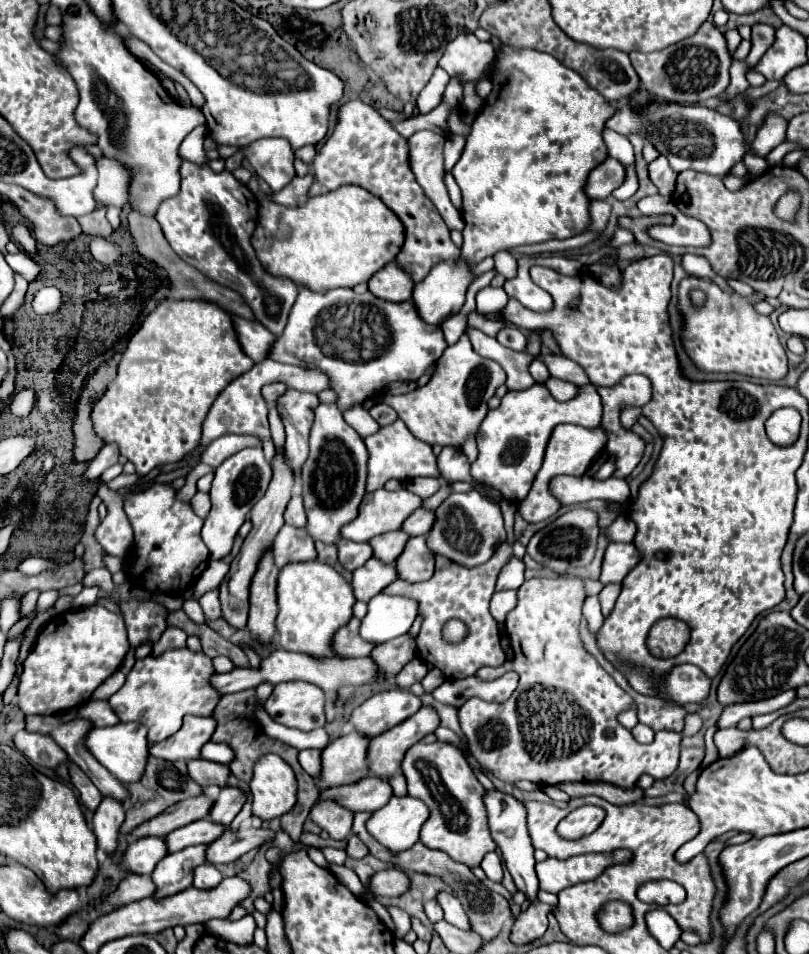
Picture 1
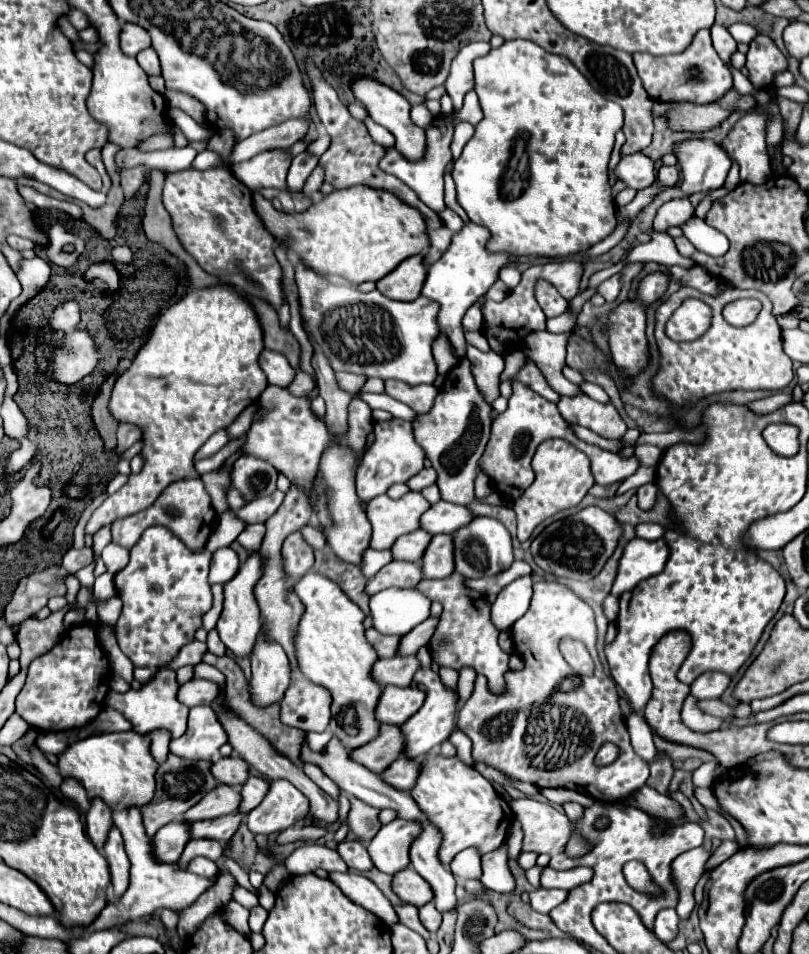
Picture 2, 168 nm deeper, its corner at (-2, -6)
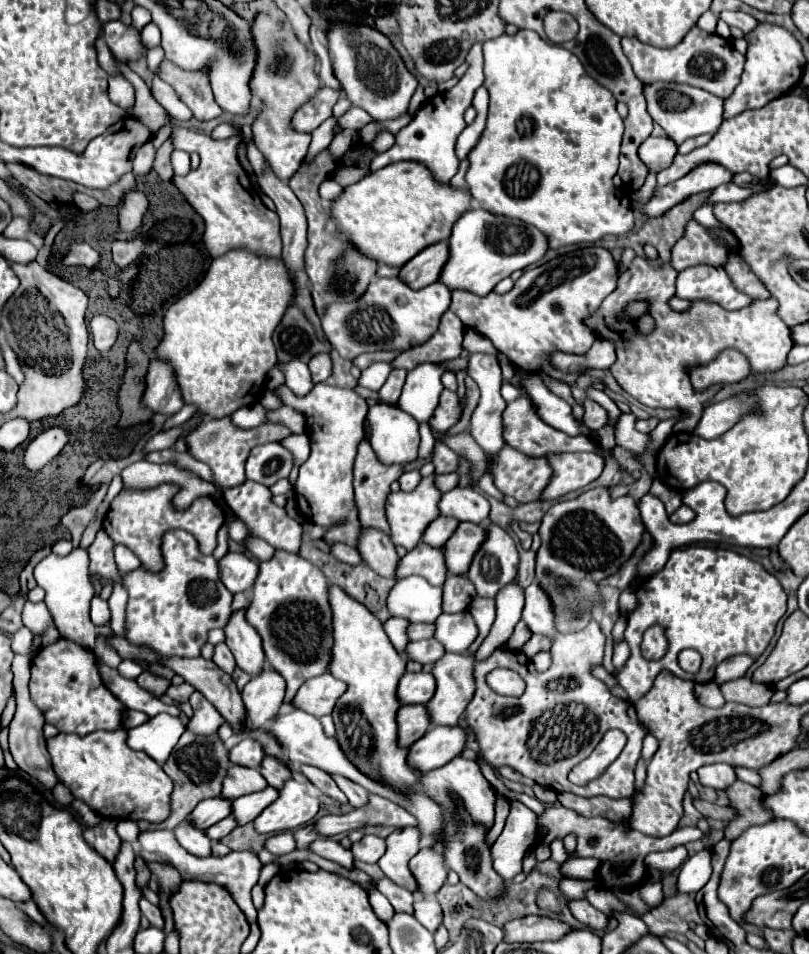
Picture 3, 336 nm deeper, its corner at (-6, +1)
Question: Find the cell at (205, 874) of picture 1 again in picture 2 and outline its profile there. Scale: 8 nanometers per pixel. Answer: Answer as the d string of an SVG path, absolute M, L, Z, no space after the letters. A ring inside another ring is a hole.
M202 857L192 859L192 861L188 863L188 869L190 869L192 873L200 875L200 877L210 877L210 879L218 873L216 863L214 863L214 861L210 861L210 859L202 859Z

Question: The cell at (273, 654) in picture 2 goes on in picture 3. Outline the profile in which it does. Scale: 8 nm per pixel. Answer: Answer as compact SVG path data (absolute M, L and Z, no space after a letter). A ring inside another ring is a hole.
M264 668L242 690L248 710L248 726L268 726L284 702L286 680L272 668Z

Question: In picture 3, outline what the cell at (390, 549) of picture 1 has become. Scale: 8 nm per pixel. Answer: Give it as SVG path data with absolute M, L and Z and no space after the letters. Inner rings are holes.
M438 516L438 518L432 520L430 526L424 530L422 542L424 542L424 544L430 544L430 546L434 546L434 548L440 548L440 546L444 546L444 542L452 536L454 526L458 526L458 520L448 518L448 516Z

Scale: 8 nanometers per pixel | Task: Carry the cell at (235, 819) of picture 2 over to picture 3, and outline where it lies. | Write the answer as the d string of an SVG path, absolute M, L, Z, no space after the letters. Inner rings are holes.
M266 788L266 790L256 792L256 794L240 796L238 800L232 800L230 816L238 822L238 826L244 826L244 824L252 822L276 798L278 798L278 790L276 788Z

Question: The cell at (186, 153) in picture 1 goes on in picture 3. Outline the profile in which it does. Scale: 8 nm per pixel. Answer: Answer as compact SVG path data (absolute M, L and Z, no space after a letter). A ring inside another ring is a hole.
M158 76L154 78L152 82L152 94L154 98L180 122L186 122L192 118L192 112L186 108L186 104L178 98L178 94L164 82L164 80L158 80Z

